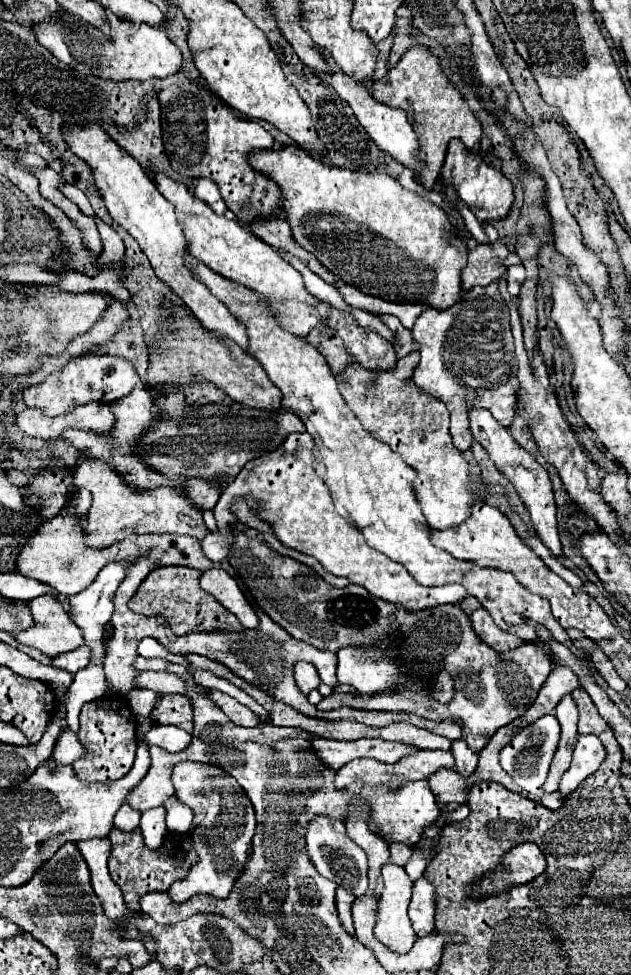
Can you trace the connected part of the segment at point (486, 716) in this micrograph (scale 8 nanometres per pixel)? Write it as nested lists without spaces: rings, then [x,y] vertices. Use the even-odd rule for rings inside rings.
[[[358,585],[326,589],[326,597],[310,601],[310,617],[298,617],[298,641],[322,649],[322,639],[324,647],[332,653],[348,645],[376,645],[390,641],[398,651],[396,659],[406,669],[408,679],[400,689],[374,695],[332,693],[318,703],[318,709],[336,709],[342,705],[374,711],[406,709],[432,721],[462,721],[462,739],[472,751],[480,751],[498,727],[514,721],[534,703],[552,669],[550,653],[536,643],[528,643],[512,653],[494,653],[494,649],[474,637],[470,619],[458,605],[406,613],[404,609],[398,609],[398,605],[378,599]],[[442,669],[446,669],[454,681],[454,697],[448,703],[440,703],[432,699],[426,689],[414,687],[418,683],[428,683],[432,675]]]

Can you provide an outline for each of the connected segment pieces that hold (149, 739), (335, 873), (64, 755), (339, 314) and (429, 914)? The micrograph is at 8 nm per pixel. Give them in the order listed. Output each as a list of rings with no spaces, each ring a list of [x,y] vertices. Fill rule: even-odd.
[[[153,725],[144,735],[143,741],[150,747],[156,745],[168,753],[178,753],[190,745],[192,735],[173,725]]]
[[[318,815],[306,825],[306,849],[308,849],[308,859],[316,867],[320,875],[326,879],[332,879],[340,887],[348,889],[352,895],[360,897],[368,889],[368,877],[366,877],[366,853],[346,835],[344,823],[328,817],[328,815]]]
[[[64,727],[58,741],[56,741],[56,747],[54,747],[54,753],[52,757],[58,761],[58,763],[64,763],[64,765],[72,765],[74,761],[82,759],[86,755],[86,749],[84,745],[80,743],[78,735],[70,729],[70,727]]]
[[[320,305],[322,319],[342,337],[346,349],[366,369],[392,369],[396,365],[394,349],[390,341],[380,335],[358,327],[358,323],[344,311],[336,311],[330,305]]]
[[[420,877],[414,883],[414,891],[409,904],[408,916],[412,921],[412,927],[418,937],[434,933],[434,913],[436,913],[436,903],[434,903],[434,885],[426,879]]]

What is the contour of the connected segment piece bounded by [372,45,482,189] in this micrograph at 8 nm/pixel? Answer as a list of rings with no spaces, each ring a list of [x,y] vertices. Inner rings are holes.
[[[424,45],[410,47],[398,61],[396,67],[392,67],[382,79],[372,83],[372,95],[392,107],[402,107],[410,113],[410,119],[414,121],[414,131],[418,133],[420,141],[420,155],[426,161],[424,171],[420,173],[420,181],[426,189],[432,189],[434,181],[440,175],[440,169],[444,165],[446,149],[450,139],[458,137],[462,143],[472,149],[482,135],[482,125],[468,107],[468,101],[462,97],[462,93],[456,89],[456,85],[446,77],[440,59]]]

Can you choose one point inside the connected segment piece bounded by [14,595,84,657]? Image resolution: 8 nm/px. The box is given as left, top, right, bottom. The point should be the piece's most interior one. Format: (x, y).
(54, 632)

